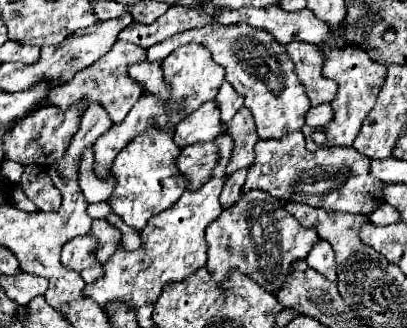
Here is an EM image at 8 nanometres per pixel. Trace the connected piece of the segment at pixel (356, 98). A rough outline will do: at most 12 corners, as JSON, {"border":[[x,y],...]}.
{"border":[[318,43],[338,83],[320,147],[350,147],[386,67],[362,49]]}

